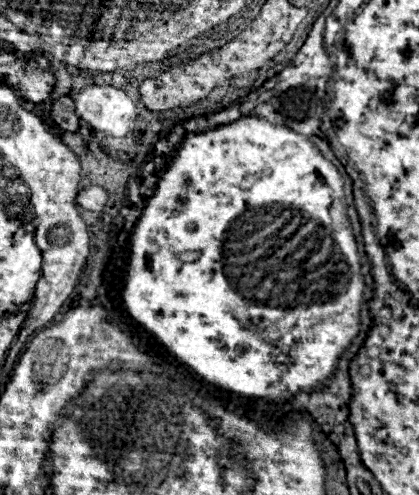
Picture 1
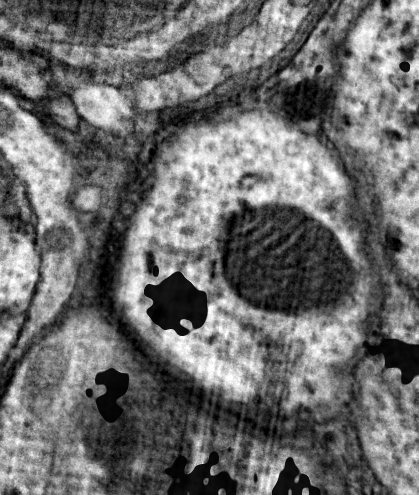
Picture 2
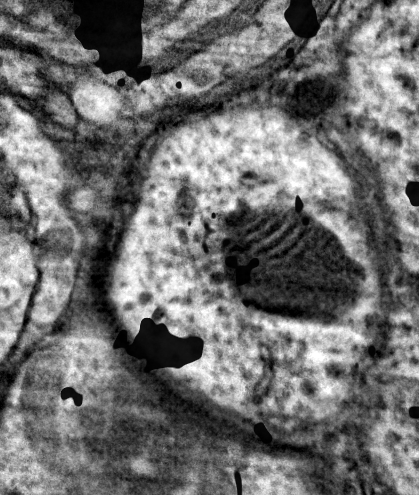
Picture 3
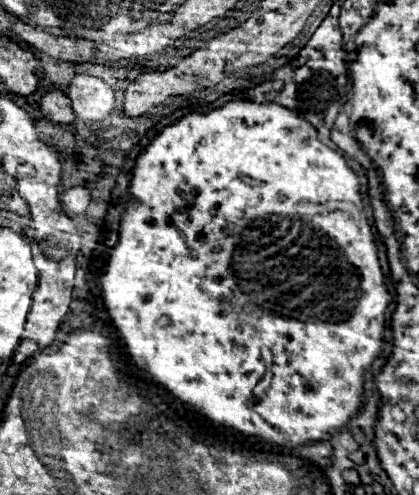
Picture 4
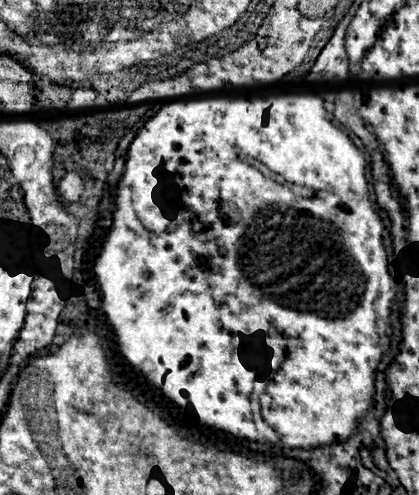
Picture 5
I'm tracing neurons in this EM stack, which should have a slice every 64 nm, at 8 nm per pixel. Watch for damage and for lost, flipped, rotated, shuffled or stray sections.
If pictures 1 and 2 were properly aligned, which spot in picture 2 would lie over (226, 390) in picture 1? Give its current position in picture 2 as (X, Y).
(226, 390)

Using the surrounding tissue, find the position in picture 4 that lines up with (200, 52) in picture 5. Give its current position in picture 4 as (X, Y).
(199, 36)

